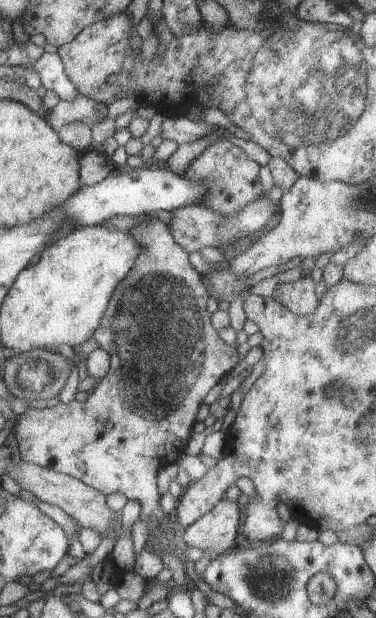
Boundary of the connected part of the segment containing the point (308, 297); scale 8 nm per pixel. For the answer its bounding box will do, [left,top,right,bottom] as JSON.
[271,276,319,315]

